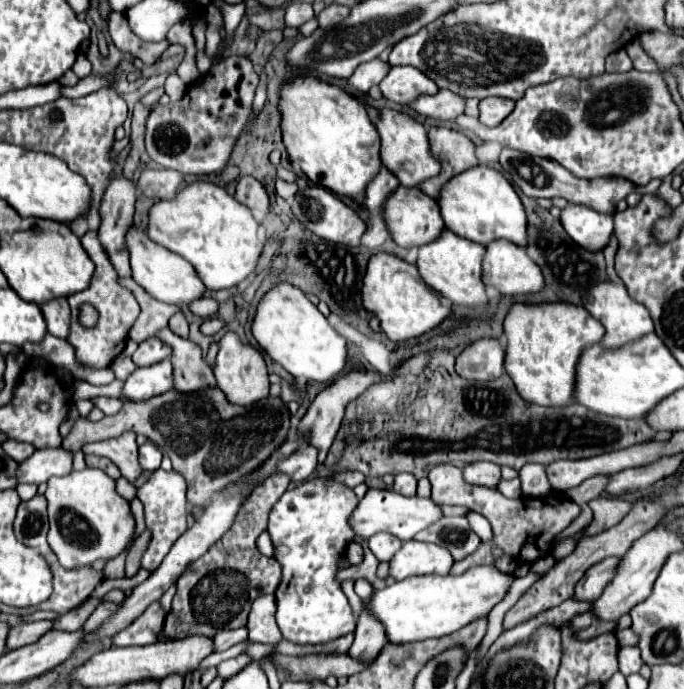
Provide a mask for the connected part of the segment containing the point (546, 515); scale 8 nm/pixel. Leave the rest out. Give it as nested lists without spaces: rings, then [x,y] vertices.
[[[451,464],[435,466],[429,472],[429,480],[431,480],[431,486],[433,486],[431,500],[435,504],[461,504],[461,506],[467,506],[473,512],[485,516],[491,522],[493,534],[495,534],[495,540],[491,544],[483,542],[475,554],[467,556],[461,562],[455,562],[453,568],[451,568],[451,574],[463,574],[471,566],[493,564],[493,556],[491,556],[493,544],[503,548],[513,558],[521,558],[525,562],[535,562],[537,558],[551,552],[551,542],[553,542],[555,534],[565,530],[579,516],[579,506],[575,502],[571,502],[569,498],[563,500],[559,496],[545,496],[545,498],[517,498],[517,500],[511,500],[511,498],[505,498],[499,490],[467,484],[463,480],[461,468],[451,466]]]

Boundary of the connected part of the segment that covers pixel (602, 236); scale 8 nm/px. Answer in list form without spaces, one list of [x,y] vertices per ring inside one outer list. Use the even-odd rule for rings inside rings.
[[[569,204],[561,212],[561,224],[565,232],[589,252],[603,250],[613,234],[613,218],[609,214],[577,204]]]

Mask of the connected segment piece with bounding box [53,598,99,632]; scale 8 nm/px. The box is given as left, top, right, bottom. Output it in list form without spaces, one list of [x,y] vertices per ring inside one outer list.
[[[89,598],[85,600],[85,604],[81,604],[81,608],[73,608],[73,612],[67,612],[63,616],[59,616],[53,624],[53,628],[59,628],[59,630],[67,630],[67,632],[75,632],[79,628],[83,628],[87,616],[93,612],[93,608],[97,608],[97,602],[95,598]]]

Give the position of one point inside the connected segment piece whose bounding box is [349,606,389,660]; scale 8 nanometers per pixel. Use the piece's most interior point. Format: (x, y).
(369, 637)

